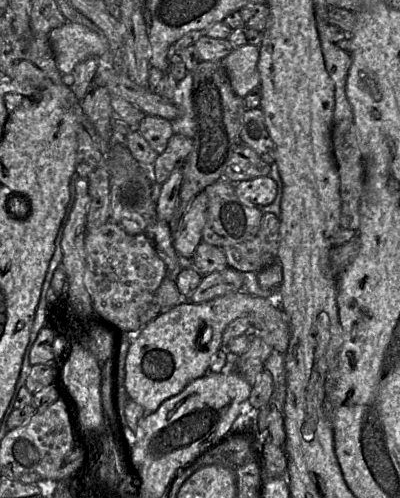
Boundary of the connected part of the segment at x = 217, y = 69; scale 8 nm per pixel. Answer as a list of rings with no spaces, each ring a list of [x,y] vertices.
[[[219,60],[219,61],[201,61],[199,63],[199,65],[196,67],[196,69],[192,72],[192,77],[193,77],[193,84],[192,84],[192,91],[191,91],[191,106],[192,106],[192,118],[195,121],[195,134],[193,137],[193,148],[192,148],[190,154],[187,156],[186,161],[182,167],[183,180],[182,180],[182,185],[181,185],[181,189],[180,189],[180,193],[179,193],[178,203],[177,203],[176,209],[174,211],[174,214],[172,216],[172,219],[169,222],[169,227],[170,227],[171,232],[172,232],[172,243],[173,243],[173,234],[181,225],[183,217],[186,214],[186,212],[187,212],[191,202],[193,201],[194,197],[198,193],[204,191],[206,187],[214,184],[215,182],[217,182],[221,178],[224,178],[223,171],[225,168],[225,164],[226,164],[227,160],[229,159],[235,145],[238,144],[242,117],[243,117],[244,112],[247,110],[243,98],[236,95],[236,93],[233,91],[229,77],[226,73],[226,70],[225,70],[221,60]]]

